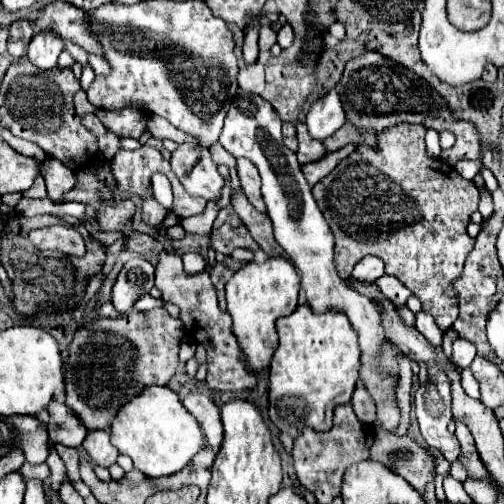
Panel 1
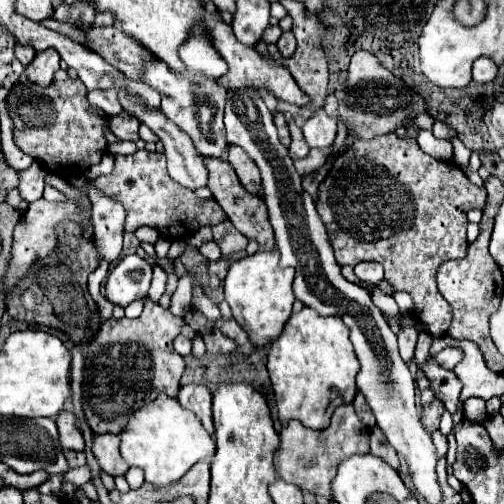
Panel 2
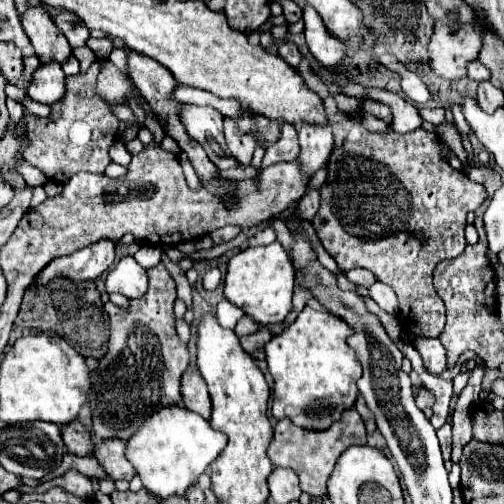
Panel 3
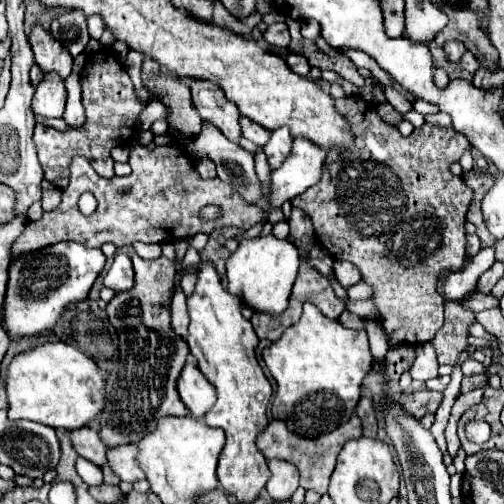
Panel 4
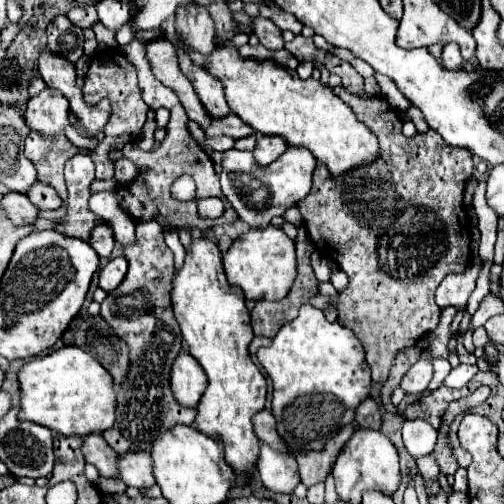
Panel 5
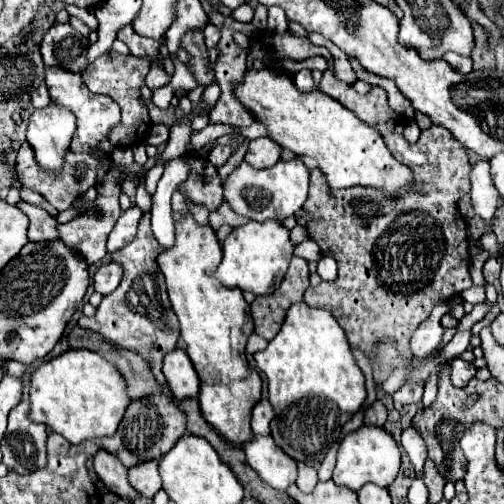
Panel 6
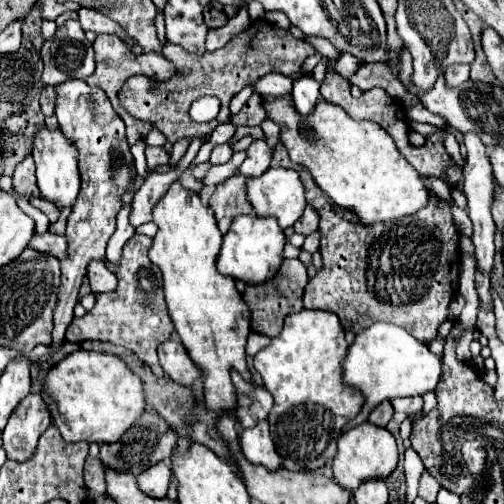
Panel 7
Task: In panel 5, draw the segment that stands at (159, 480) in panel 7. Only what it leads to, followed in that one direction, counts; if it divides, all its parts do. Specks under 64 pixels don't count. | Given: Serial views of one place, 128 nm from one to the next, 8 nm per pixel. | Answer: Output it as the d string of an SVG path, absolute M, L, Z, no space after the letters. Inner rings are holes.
M148 452L118 456L118 472L120 472L120 480L126 486L152 488L156 484L152 472L152 458Z

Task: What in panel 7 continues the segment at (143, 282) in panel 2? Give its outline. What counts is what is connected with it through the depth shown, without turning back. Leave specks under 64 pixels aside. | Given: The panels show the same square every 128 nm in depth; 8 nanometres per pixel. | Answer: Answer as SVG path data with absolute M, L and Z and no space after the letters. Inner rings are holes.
M92 260L88 264L88 280L92 286L92 292L110 292L116 288L116 276L106 268L104 260Z

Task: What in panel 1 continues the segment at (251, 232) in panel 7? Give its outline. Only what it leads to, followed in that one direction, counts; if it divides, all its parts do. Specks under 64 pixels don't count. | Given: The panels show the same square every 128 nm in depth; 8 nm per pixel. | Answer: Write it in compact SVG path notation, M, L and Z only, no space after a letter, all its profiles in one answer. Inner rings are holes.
M272 256L266 262L246 262L234 276L226 282L226 302L232 316L234 334L240 340L242 354L246 356L248 370L258 372L266 368L278 348L278 334L274 322L280 316L290 316L298 306L300 276L290 260L282 256Z

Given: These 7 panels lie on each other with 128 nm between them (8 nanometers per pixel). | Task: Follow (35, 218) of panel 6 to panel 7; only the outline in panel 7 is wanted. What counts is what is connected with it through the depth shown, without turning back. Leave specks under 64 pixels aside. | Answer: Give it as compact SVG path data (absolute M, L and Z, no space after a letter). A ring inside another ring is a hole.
M46 232L42 236L32 236L30 248L44 252L44 254L52 254L52 256L56 256L56 260L62 262L66 258L66 252L68 252L68 242L66 242L64 236Z

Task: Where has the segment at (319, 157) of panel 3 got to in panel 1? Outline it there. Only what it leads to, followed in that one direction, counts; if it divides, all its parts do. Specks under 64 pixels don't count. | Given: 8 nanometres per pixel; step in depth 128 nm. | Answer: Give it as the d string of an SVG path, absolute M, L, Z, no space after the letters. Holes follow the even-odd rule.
M330 90L322 100L314 102L306 114L306 126L314 140L324 140L332 136L340 126L344 126L346 114L336 90Z

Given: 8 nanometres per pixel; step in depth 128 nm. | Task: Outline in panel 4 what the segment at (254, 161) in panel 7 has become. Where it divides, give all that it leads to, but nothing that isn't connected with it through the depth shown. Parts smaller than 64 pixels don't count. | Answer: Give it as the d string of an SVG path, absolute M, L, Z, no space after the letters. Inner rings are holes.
M278 128L276 132L272 132L268 144L264 146L270 168L278 168L282 160L290 154L290 148L292 148L292 136L288 128Z

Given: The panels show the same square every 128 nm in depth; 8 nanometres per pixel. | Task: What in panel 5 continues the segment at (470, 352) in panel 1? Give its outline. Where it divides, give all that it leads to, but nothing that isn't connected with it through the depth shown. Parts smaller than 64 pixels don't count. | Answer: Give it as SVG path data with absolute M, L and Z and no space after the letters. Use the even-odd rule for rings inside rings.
M418 360L402 378L400 388L408 396L420 396L432 380L432 364L426 360Z

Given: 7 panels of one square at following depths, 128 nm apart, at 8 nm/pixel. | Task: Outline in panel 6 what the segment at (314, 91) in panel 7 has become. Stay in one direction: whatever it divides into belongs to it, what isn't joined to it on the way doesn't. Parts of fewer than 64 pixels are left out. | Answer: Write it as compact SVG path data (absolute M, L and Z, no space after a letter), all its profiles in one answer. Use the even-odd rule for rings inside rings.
M300 70L294 76L294 84L296 84L296 88L300 92L312 92L312 90L316 90L316 84L314 84L314 80L310 76L310 70Z

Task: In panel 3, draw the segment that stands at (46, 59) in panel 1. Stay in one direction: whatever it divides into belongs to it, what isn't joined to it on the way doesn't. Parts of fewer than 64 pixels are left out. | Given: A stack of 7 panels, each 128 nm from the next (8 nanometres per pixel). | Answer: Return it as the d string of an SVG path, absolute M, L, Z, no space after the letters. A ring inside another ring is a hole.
M56 62L40 64L36 74L32 76L32 86L28 88L28 96L40 104L52 106L64 98L66 92L66 76L62 66Z

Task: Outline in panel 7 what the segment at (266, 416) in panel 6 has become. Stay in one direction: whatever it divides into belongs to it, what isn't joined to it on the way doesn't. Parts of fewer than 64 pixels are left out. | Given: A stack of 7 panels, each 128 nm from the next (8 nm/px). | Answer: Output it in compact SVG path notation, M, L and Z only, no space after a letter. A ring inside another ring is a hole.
M232 370L232 382L238 394L236 400L236 410L234 410L234 418L244 426L250 428L254 426L258 420L264 420L274 404L272 394L258 384L252 384L248 380L244 380L236 370Z

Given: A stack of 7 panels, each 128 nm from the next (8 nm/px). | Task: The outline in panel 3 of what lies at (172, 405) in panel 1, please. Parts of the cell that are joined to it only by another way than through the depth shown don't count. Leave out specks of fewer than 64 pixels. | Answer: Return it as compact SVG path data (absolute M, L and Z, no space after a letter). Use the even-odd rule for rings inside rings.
M166 406L152 414L128 440L126 458L134 464L144 488L154 496L184 496L184 492L210 470L212 462L226 448L226 440L228 438L212 430L200 414L192 414L182 406Z

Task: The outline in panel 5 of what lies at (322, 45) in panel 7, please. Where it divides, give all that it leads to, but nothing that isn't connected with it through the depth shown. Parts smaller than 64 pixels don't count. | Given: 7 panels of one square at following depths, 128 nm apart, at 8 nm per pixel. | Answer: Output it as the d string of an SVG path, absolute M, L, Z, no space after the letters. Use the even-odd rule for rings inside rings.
M336 86L332 88L344 102L350 104L350 108L356 112L358 120L362 124L366 124L380 140L380 160L372 166L366 166L366 168L358 168L358 170L352 170L340 178L332 178L328 168L324 168L322 164L316 166L314 170L314 184L312 184L312 192L298 202L298 208L302 212L302 218L304 218L304 226L308 230L308 236L314 244L314 250L318 254L322 254L326 260L330 260L332 264L340 266L346 276L348 276L348 286L344 290L340 290L336 296L312 296L312 306L316 306L318 310L326 312L326 310L336 310L338 312L338 324L350 328L356 338L360 338L362 346L364 346L364 352L366 352L366 362L372 370L372 380L378 382L378 384L384 384L390 376L390 370L394 366L394 360L400 352L404 352L406 348L414 346L424 334L432 332L440 320L440 308L436 306L434 302L434 290L440 286L440 282L448 276L448 274L462 274L466 268L468 268L468 262L470 262L470 214L468 210L464 208L462 204L462 194L464 194L464 186L466 182L472 178L472 172L474 172L474 162L472 162L472 154L466 150L466 148L456 148L456 146L448 146L446 142L442 142L442 136L436 136L434 130L428 130L426 134L420 134L420 136L414 136L414 138L406 138L400 130L402 130L402 118L398 116L398 112L380 96L376 98L364 98L364 96L356 96L356 94L350 94L348 90L344 90L342 86Z

